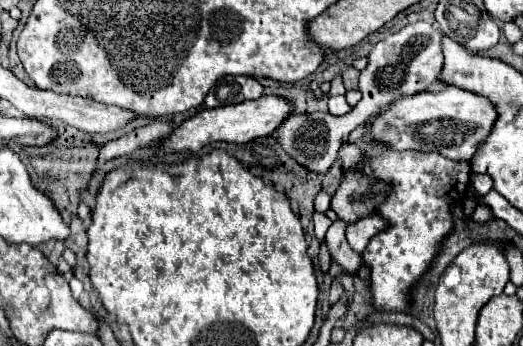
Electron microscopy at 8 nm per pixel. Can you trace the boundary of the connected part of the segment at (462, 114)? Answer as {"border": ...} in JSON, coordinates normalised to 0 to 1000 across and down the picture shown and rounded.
{"border":[[[855,249],[843,266],[813,260],[809,272],[771,283],[732,312],[732,324],[709,347],[709,399],[732,405],[759,434],[839,439],[862,462],[901,462],[939,387],[950,341],[950,312],[935,283]]]}

